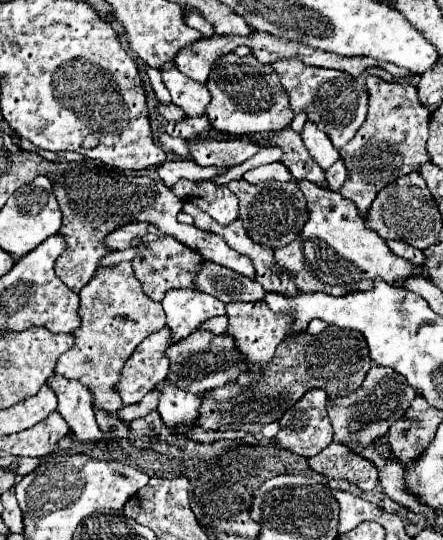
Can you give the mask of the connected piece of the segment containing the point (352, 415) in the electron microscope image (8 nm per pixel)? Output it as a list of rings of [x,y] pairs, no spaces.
[[[374,365],[368,371],[360,391],[354,391],[352,395],[346,395],[346,397],[330,399],[328,409],[334,425],[334,441],[344,445],[350,445],[350,443],[364,445],[376,437],[386,435],[390,425],[404,415],[404,411],[408,409],[414,397],[416,397],[416,391],[408,383],[404,383],[404,377],[400,373],[388,367]]]

